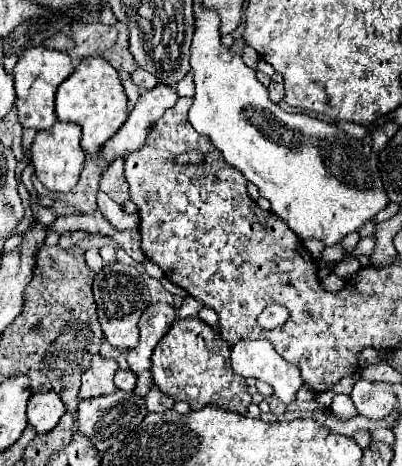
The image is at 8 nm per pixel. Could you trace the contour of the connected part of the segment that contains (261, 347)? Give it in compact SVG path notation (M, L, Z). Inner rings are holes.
M266 339L238 341L232 347L232 369L238 375L270 383L286 405L296 401L296 393L304 385L298 367L282 359Z

